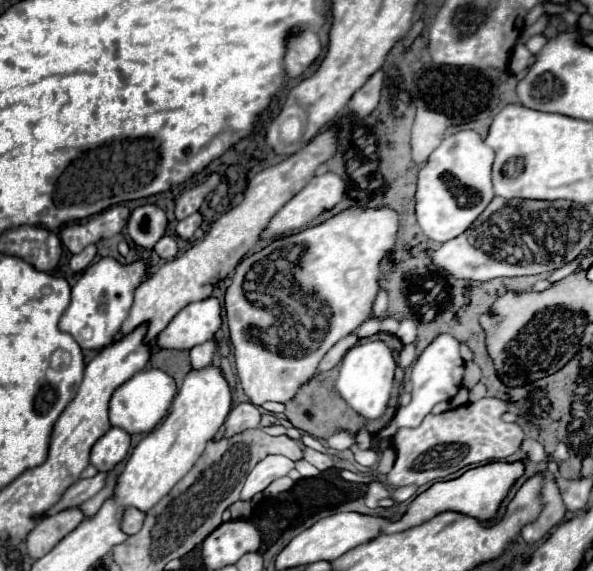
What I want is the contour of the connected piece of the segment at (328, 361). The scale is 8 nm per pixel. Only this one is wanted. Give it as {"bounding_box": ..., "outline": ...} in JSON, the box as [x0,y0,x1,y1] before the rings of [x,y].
{"bounding_box":[320,334,358,372],"outline":[[[350,334],[350,336],[346,336],[346,338],[342,338],[338,344],[334,344],[334,346],[326,352],[326,356],[322,358],[322,362],[320,362],[320,372],[326,372],[326,370],[334,368],[334,366],[342,360],[342,356],[344,356],[356,342],[358,342],[358,336],[356,336],[356,334]]]}

